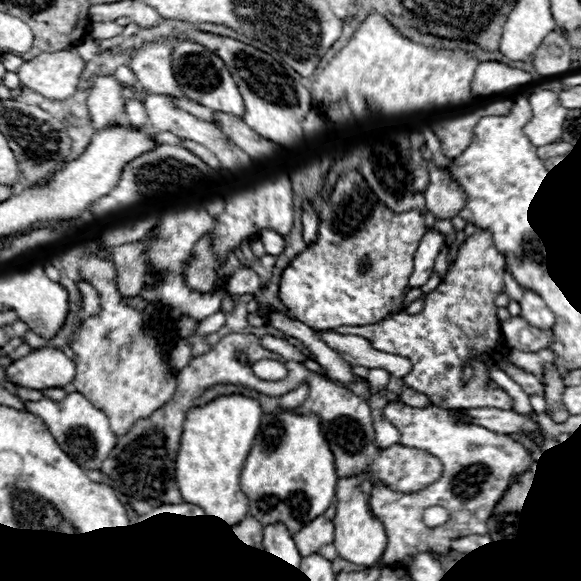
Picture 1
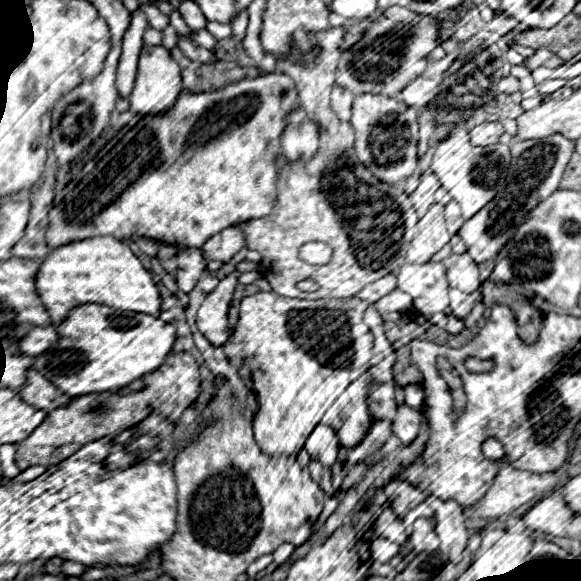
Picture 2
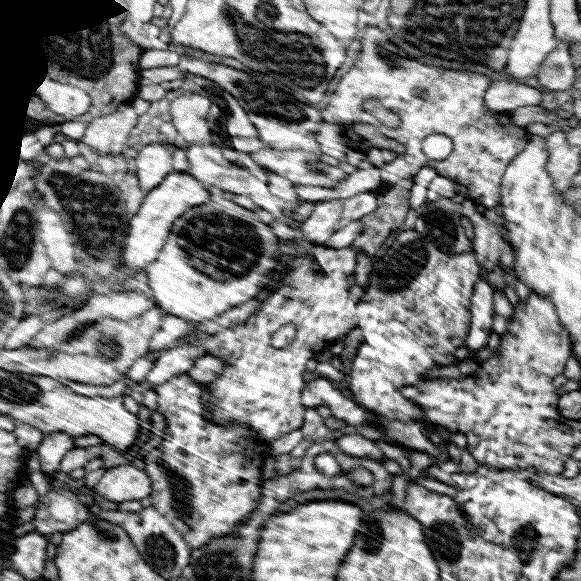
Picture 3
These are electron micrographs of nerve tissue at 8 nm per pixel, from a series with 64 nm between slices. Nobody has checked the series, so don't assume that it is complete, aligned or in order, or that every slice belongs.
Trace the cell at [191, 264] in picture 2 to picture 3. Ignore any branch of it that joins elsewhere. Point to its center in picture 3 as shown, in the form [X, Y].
[357, 445]

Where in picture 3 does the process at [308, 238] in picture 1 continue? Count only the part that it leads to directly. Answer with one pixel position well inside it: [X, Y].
[364, 264]

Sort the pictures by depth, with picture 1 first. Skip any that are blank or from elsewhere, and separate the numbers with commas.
1, 3, 2

